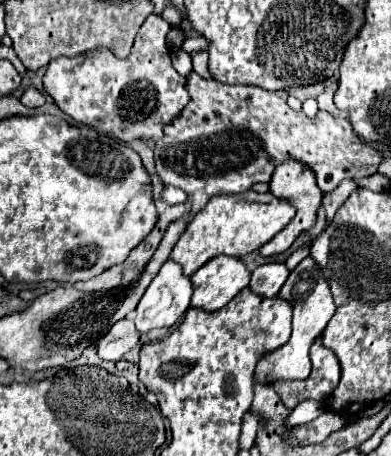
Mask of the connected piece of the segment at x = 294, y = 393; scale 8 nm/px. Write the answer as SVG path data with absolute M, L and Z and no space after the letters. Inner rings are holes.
M315 342L311 348L313 370L307 380L299 382L275 382L275 392L283 398L283 402L295 408L299 402L313 398L317 402L325 402L341 378L341 366L333 350Z

